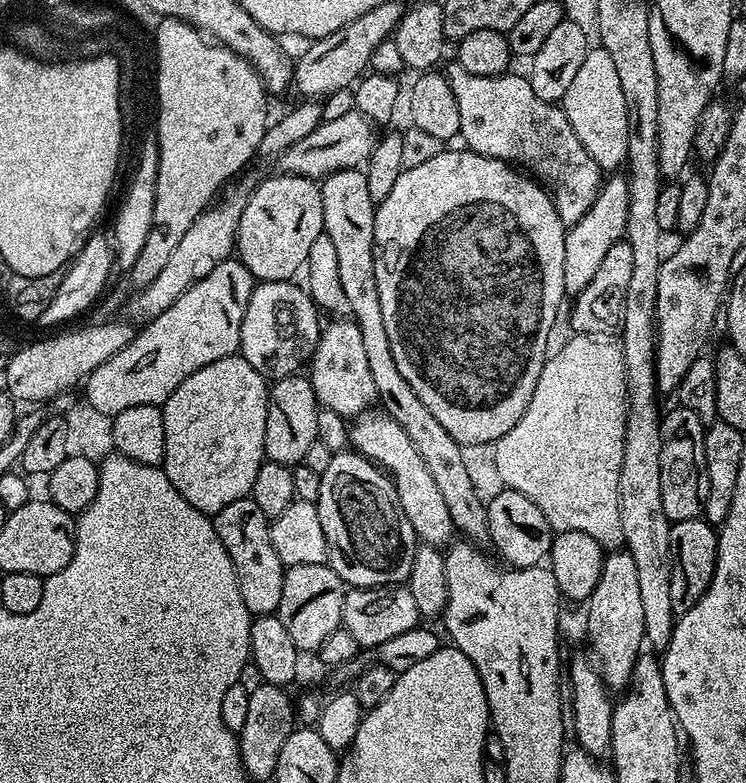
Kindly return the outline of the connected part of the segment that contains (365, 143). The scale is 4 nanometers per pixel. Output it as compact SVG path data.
M355 110L338 118L324 120L311 134L306 134L306 138L302 138L300 142L294 142L290 150L278 157L279 171L290 176L306 176L310 180L320 182L336 171L359 169L367 165L376 145L378 136L372 131L372 121Z

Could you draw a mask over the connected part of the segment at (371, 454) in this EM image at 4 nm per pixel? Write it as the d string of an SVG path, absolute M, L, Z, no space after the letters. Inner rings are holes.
M383 410L361 412L351 424L351 447L383 469L396 485L400 505L406 518L410 518L410 526L414 526L417 541L438 549L451 545L456 527L450 518L450 510L446 507L446 502L433 476L430 475L430 470L426 470L426 462L422 462L422 454L418 454L414 442L410 442L410 434L406 434L406 430L402 430L402 426L394 422L394 418L390 418Z

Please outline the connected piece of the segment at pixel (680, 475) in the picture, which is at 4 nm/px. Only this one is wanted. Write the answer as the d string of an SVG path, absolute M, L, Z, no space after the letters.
M675 406L663 413L662 430L662 508L669 522L694 520L703 513L708 493L706 450L704 449L705 425L694 410Z

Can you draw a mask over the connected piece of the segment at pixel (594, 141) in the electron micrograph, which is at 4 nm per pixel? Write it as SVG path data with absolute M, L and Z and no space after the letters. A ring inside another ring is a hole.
M601 46L588 50L586 62L578 70L574 82L570 82L570 90L566 90L562 107L570 126L574 126L574 134L578 134L578 142L586 146L590 158L598 162L602 170L616 170L628 158L628 119L626 118L626 98L622 85L618 82L618 69L614 66L614 58L606 54Z

